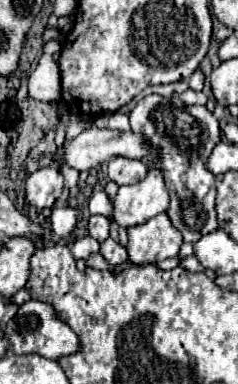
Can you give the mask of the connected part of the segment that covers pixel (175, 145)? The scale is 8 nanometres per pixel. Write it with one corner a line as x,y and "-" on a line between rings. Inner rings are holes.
160,94
144,96
130,110
132,132
144,134
152,144
162,148
158,160
152,166
164,170
166,188
170,192
168,216
172,224
182,232
184,242
198,242
198,238
214,232
218,228
216,208
214,208
214,176
206,170
206,160
212,148
220,142
220,126
206,106
186,106
176,96
164,98

